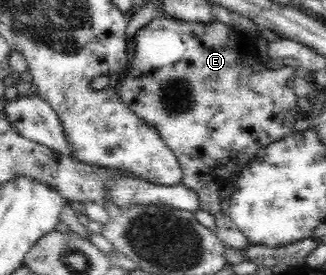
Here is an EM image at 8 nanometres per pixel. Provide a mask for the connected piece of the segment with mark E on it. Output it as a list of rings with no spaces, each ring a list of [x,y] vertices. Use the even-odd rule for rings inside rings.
[[[175,18],[151,20],[133,38],[135,54],[128,68],[119,76],[116,93],[121,101],[144,123],[154,128],[175,153],[182,169],[182,183],[199,195],[201,210],[216,216],[217,237],[224,247],[246,249],[249,243],[229,215],[219,212],[219,192],[244,169],[268,144],[293,131],[298,115],[297,96],[293,90],[292,67],[267,68],[256,54],[255,44],[244,32],[217,19],[209,23],[188,23]]]

